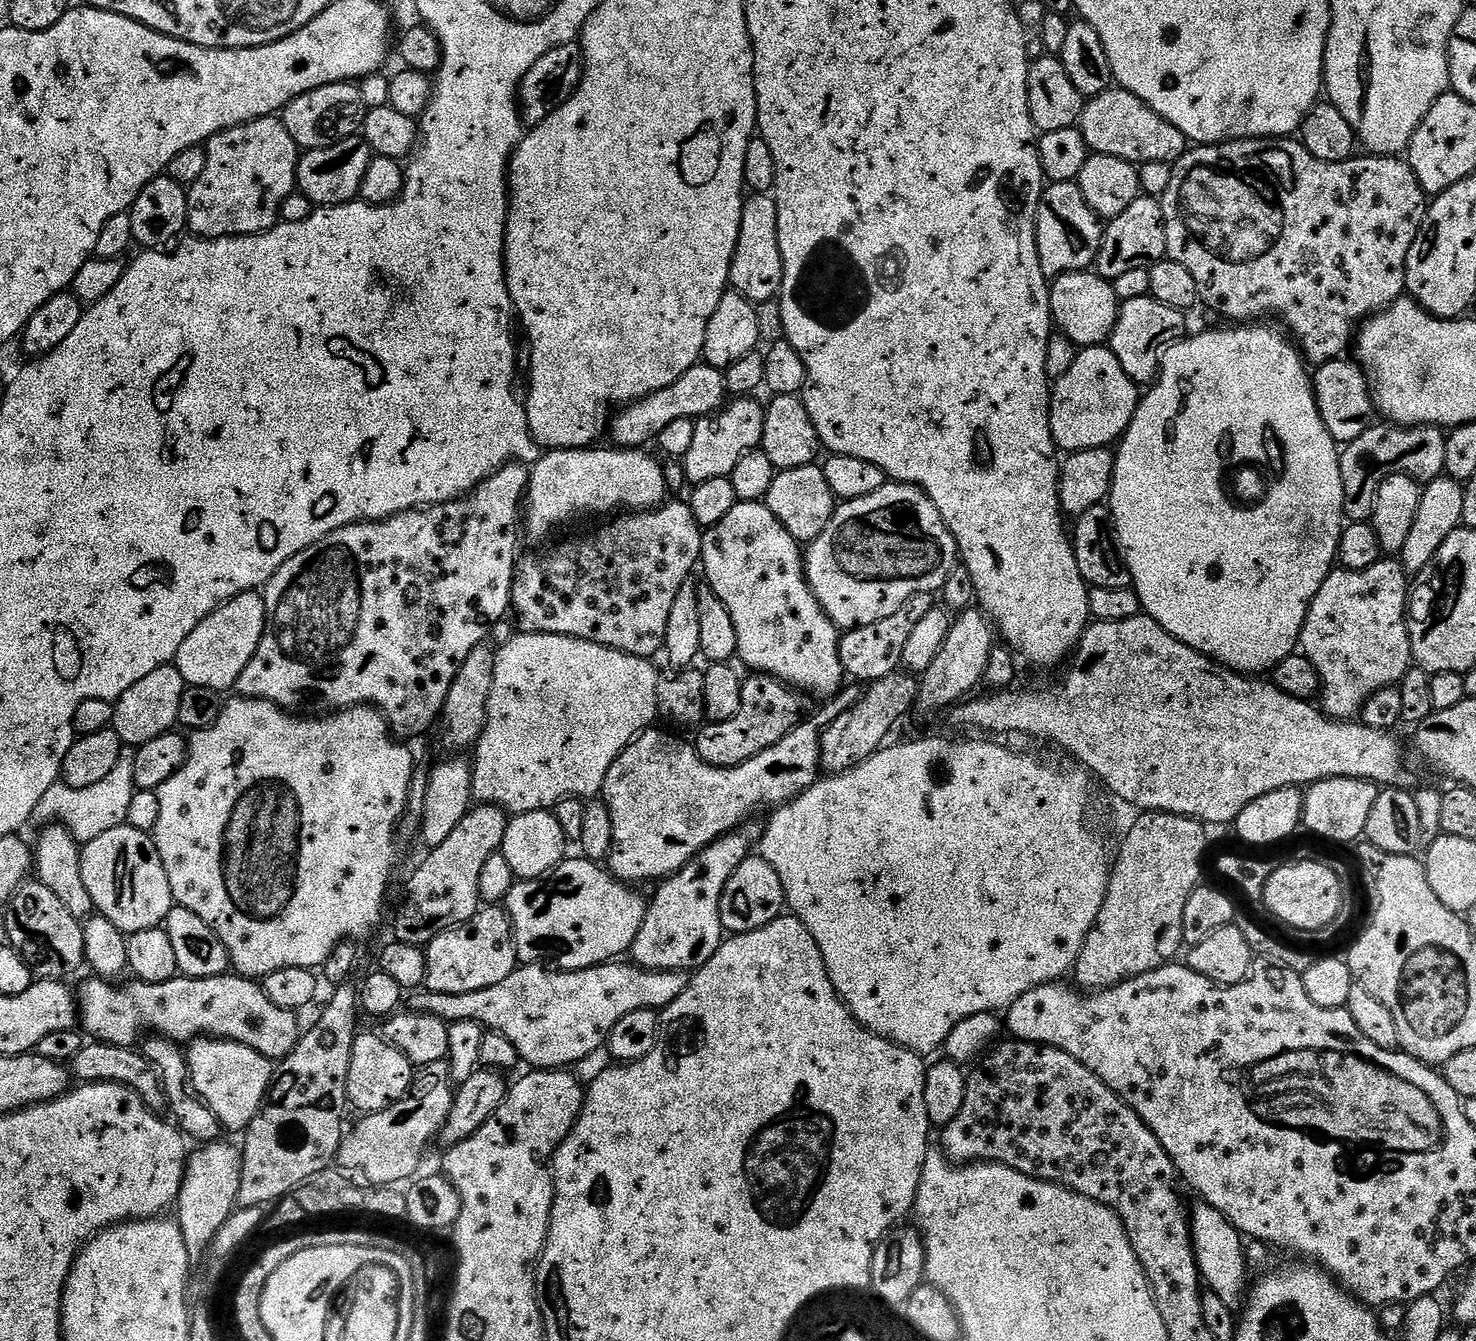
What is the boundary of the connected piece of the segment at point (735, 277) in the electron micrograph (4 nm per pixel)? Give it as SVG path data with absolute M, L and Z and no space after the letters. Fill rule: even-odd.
M752 194L742 206L742 226L738 230L738 246L730 266L728 279L731 287L754 305L777 299L780 295L784 263L778 246L778 206L768 194Z

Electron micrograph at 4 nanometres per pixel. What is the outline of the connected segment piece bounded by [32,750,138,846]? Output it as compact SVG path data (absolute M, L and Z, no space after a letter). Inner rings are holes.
M121 751L114 770L110 770L106 778L94 782L94 786L71 788L63 782L50 786L50 790L42 794L42 802L38 802L32 820L40 826L47 826L53 822L63 824L81 846L94 842L94 838L107 834L109 830L125 827L130 814L130 798L134 798L138 790L134 782L135 757L135 751Z

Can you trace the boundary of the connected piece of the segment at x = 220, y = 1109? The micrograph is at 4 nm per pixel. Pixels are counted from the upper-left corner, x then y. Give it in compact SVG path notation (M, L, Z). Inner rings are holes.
M215 1038L191 1041L186 1055L191 1091L217 1116L221 1129L243 1133L264 1105L272 1085L273 1061L245 1044Z

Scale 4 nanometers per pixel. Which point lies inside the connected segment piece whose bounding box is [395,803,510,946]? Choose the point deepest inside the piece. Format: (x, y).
(443, 893)

